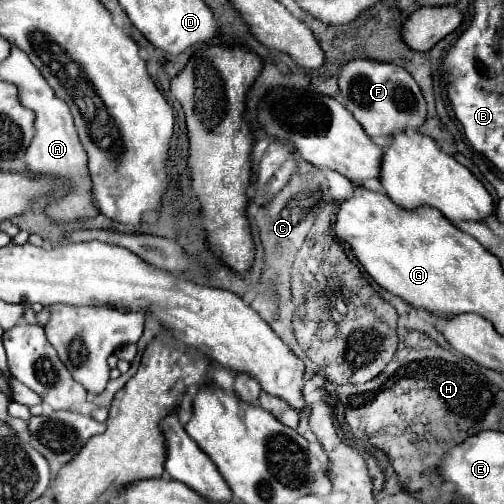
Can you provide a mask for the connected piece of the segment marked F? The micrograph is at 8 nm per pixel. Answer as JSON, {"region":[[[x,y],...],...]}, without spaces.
{"region":[[[354,59],[342,67],[338,85],[342,97],[346,99],[346,109],[372,139],[390,139],[396,131],[420,129],[426,121],[426,101],[422,91],[412,75],[398,65]]]}

